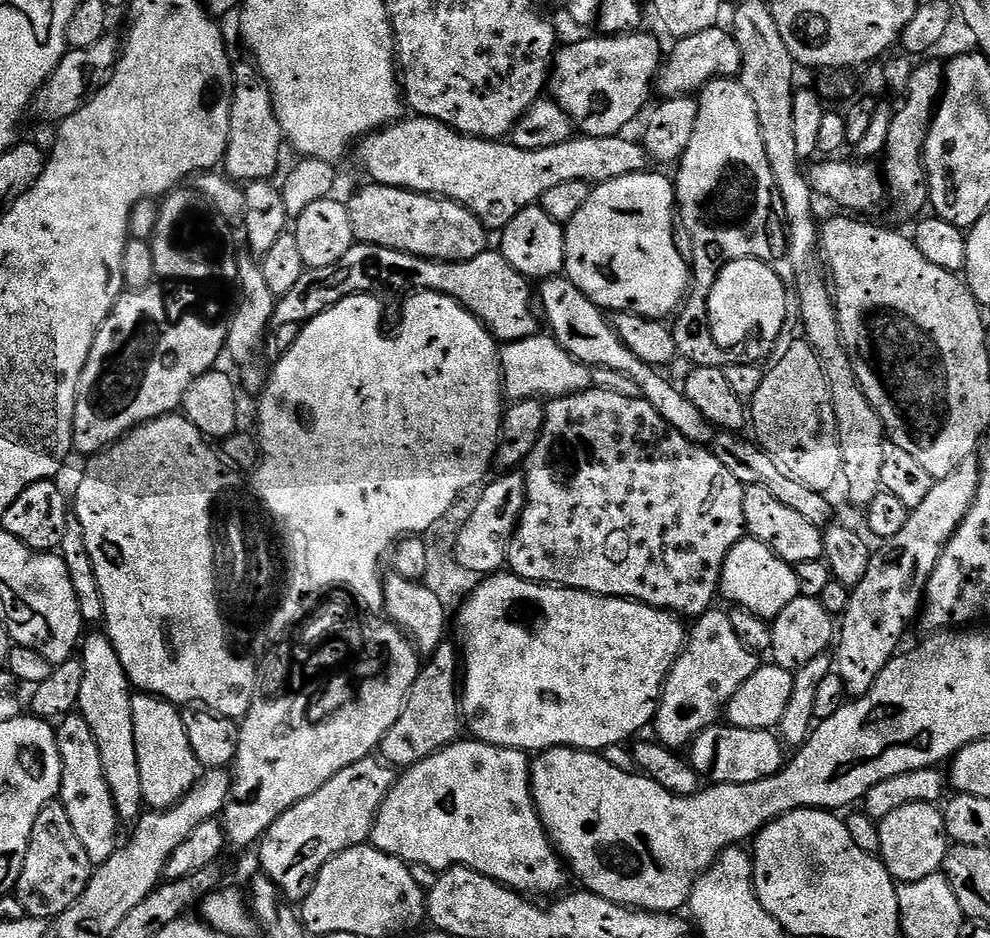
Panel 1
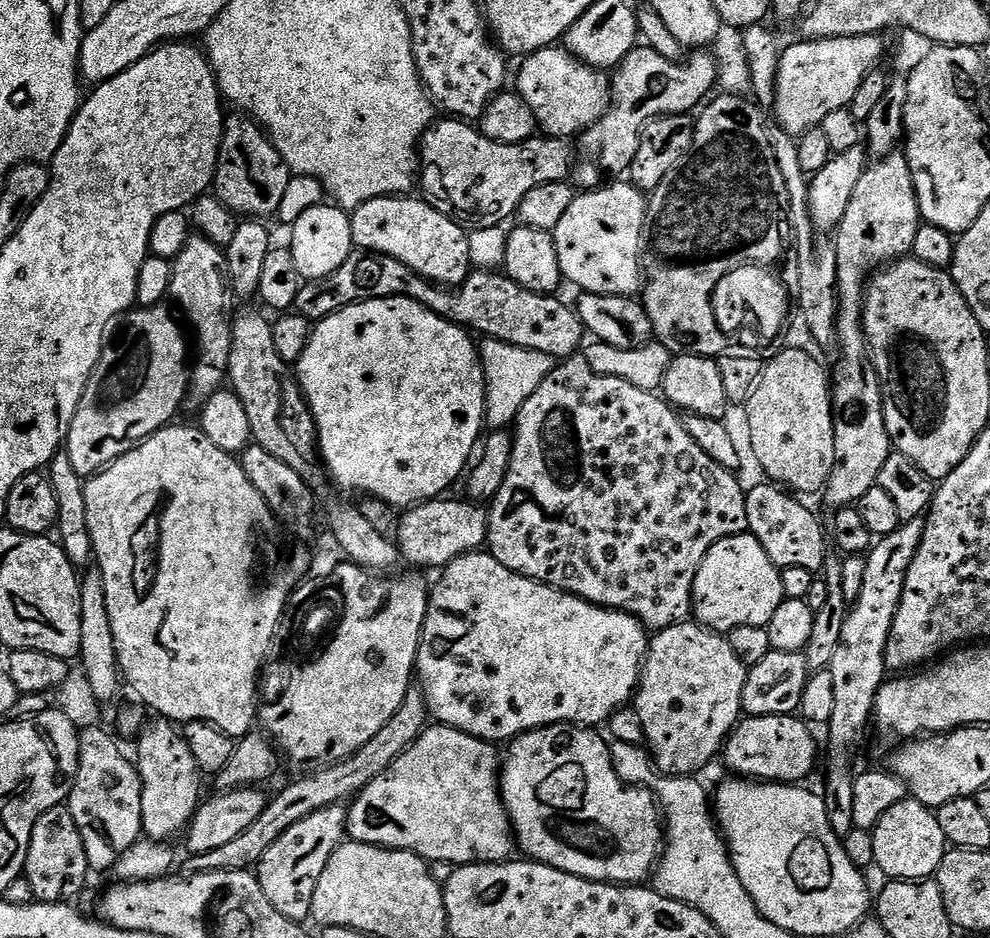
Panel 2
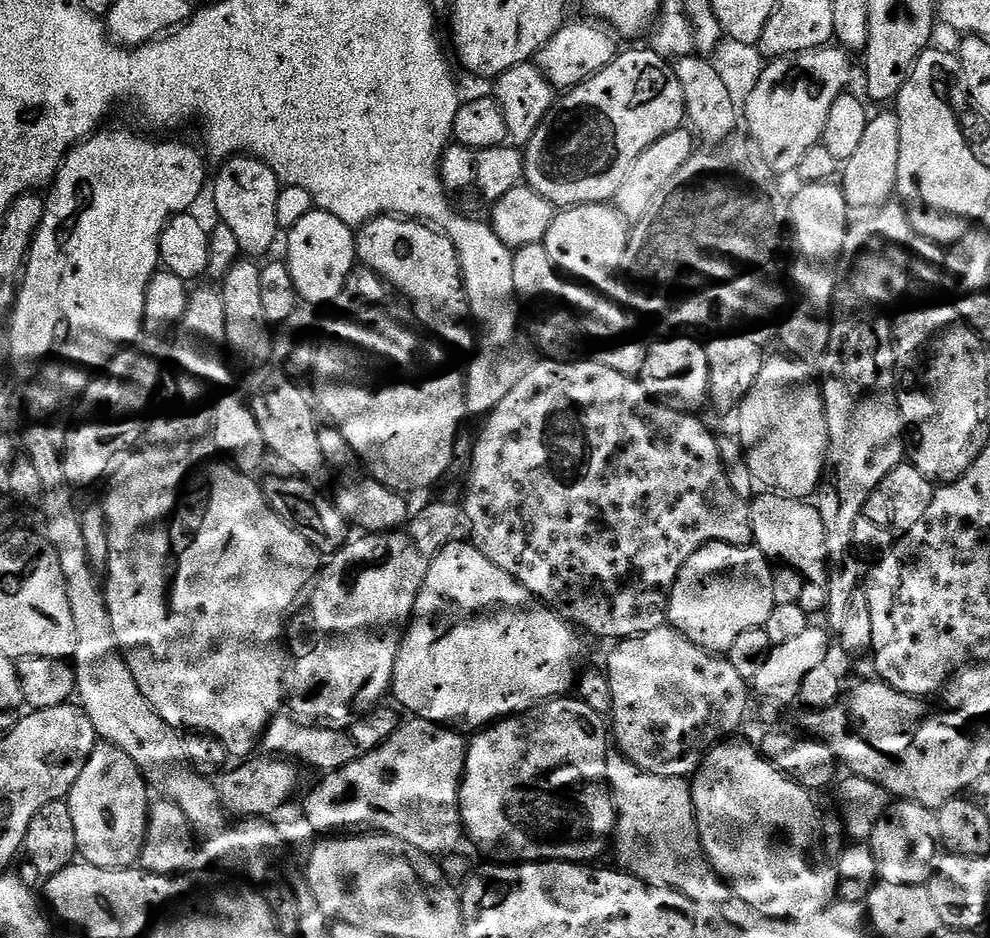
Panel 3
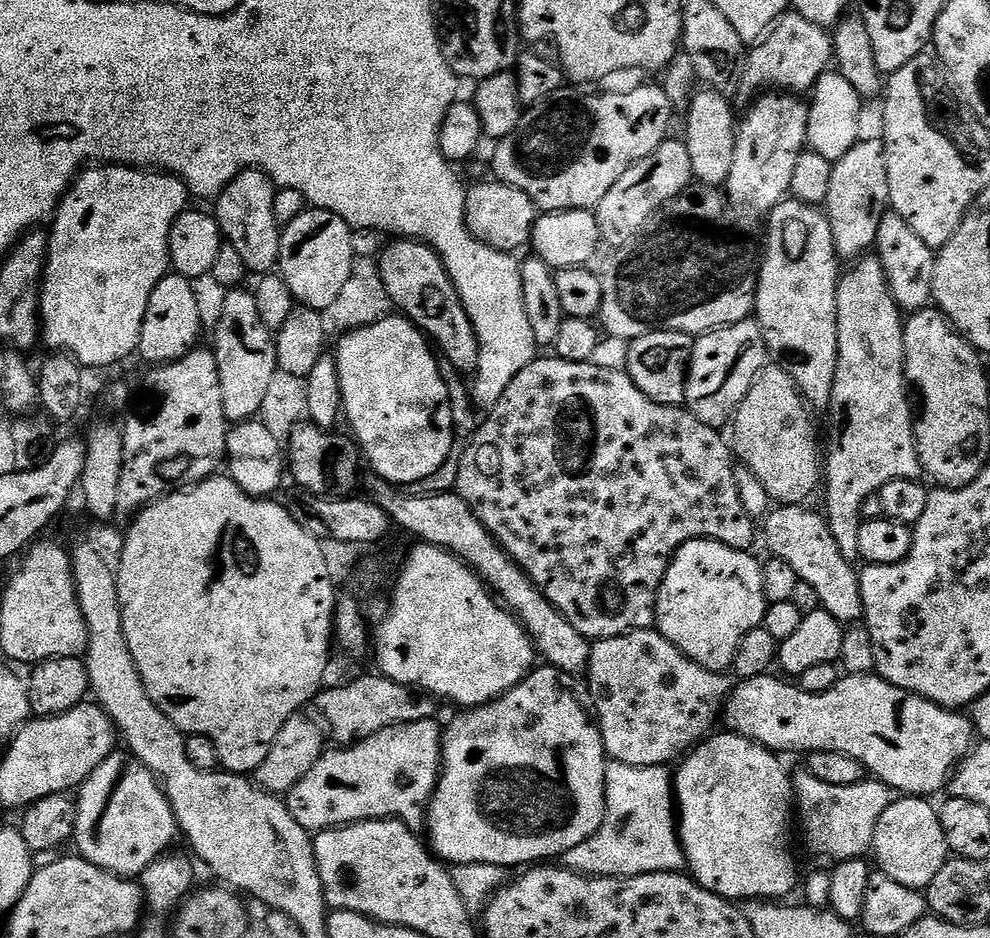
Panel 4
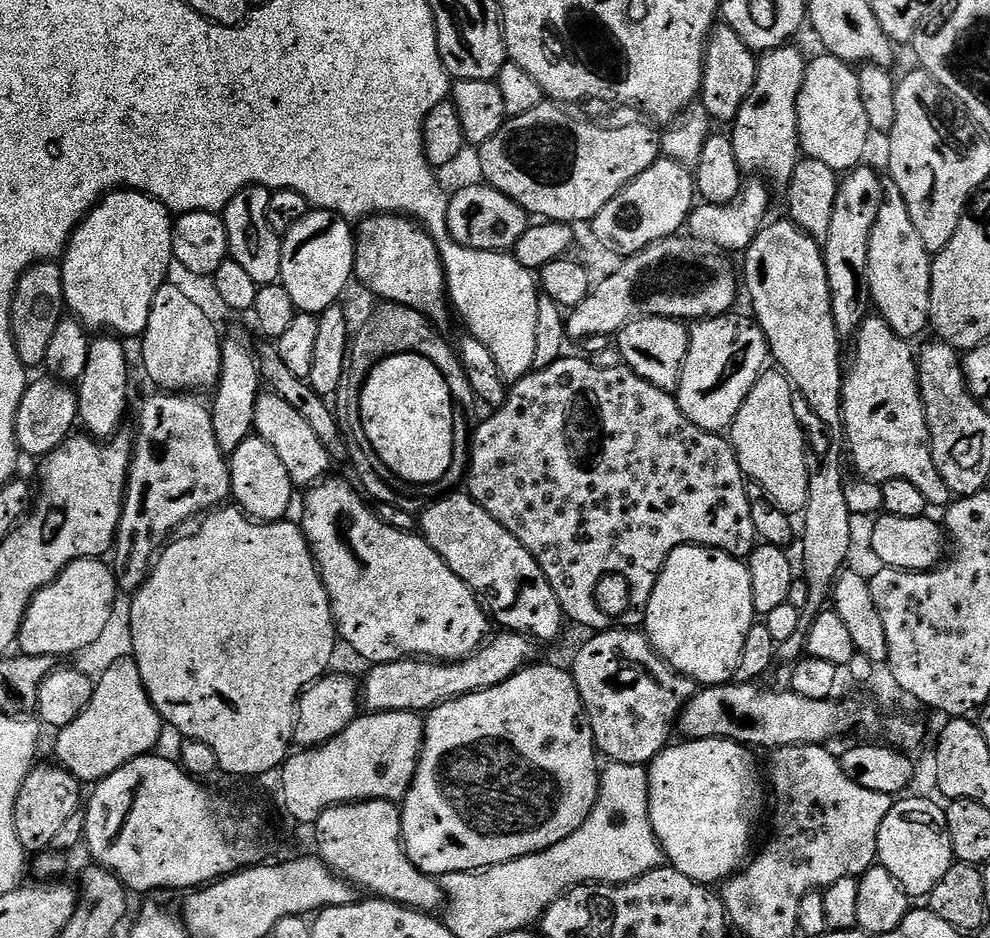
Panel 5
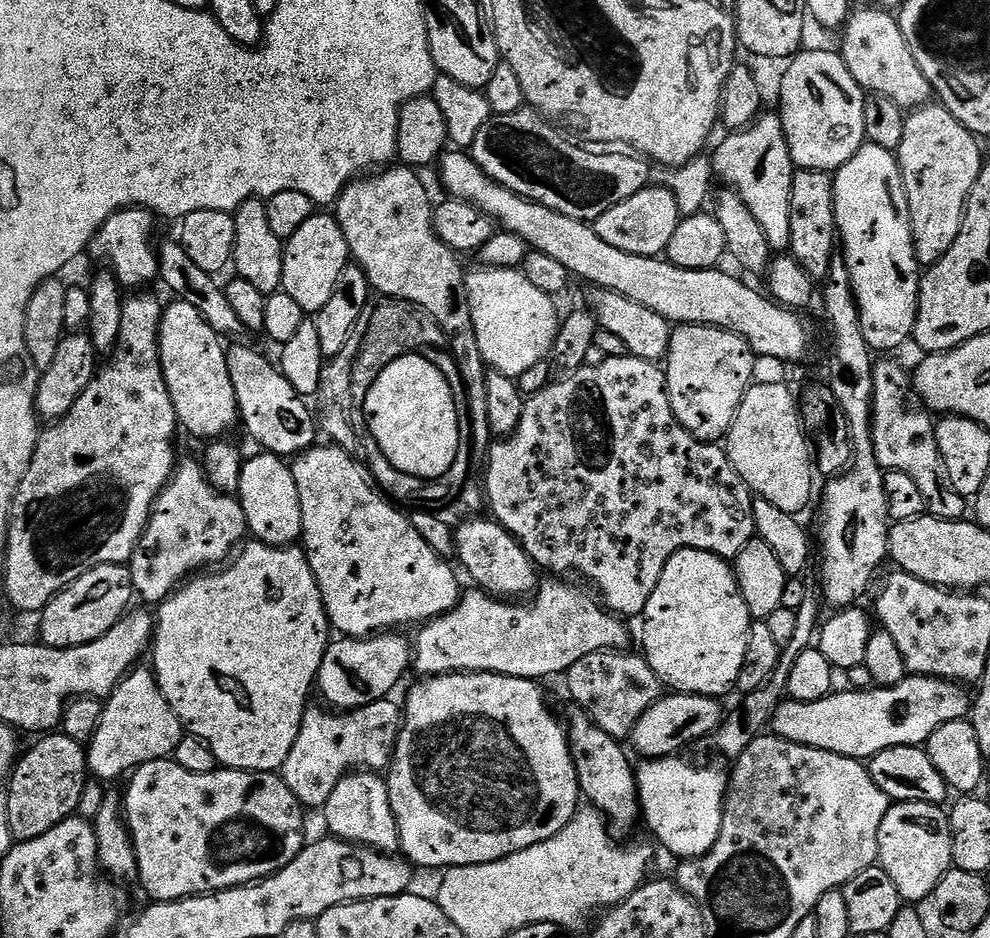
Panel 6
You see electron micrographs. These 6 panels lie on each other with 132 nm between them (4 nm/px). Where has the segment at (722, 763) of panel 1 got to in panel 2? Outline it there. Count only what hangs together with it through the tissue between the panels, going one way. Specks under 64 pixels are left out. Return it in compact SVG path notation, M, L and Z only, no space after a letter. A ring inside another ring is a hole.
M799 715L790 716L748 716L741 719L722 749L722 761L729 768L729 773L740 778L751 778L756 782L779 782L793 786L804 779L816 768L816 740L812 737L813 729Z

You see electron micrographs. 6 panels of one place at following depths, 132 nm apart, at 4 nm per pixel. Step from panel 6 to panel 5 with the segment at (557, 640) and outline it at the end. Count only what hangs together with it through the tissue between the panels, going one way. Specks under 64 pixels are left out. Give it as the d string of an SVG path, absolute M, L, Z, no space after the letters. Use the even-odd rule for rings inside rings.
M501 631L501 636L493 635L491 639L487 641L477 652L472 653L471 656L466 660L461 660L459 662L437 662L434 660L429 660L427 658L409 658L407 660L396 660L392 664L373 664L367 670L368 677L362 680L362 704L368 712L419 712L421 714L427 714L432 711L432 709L438 707L440 704L445 704L450 702L456 696L465 696L471 692L477 692L478 690L486 690L487 688L493 688L498 686L502 682L506 682L510 679L515 672L519 672L521 668L525 667L533 659L532 656L532 646L534 646L533 641L526 636L520 635L517 632L512 631Z

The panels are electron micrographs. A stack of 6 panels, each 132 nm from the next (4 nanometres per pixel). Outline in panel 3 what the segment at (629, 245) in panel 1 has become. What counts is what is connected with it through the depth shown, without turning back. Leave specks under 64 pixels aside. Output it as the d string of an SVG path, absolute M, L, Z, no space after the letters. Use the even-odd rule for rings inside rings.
M611 203L578 204L575 208L557 211L542 243L561 273L577 281L600 286L611 272L612 275L619 273L629 231L629 221Z

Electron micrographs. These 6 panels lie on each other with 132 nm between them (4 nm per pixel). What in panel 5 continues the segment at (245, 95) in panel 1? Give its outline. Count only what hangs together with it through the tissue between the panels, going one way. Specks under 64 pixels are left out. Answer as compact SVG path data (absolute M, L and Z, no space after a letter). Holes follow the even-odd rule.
M260 184L243 188L224 208L222 213L226 234L228 235L228 255L238 266L250 273L250 278L258 285L275 284L280 279L282 270L281 233L270 226L266 210L270 210L272 192Z

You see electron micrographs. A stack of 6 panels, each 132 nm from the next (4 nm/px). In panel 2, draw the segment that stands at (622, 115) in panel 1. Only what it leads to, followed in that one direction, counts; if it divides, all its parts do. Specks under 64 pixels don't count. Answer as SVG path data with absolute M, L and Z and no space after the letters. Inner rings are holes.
M563 46L543 48L537 52L527 53L520 64L520 73L515 73L514 88L520 93L520 97L530 106L530 110L536 119L536 127L548 138L572 138L579 137L591 124L597 124L604 117L610 103L610 76L607 71L591 68L586 62L582 62L575 54Z

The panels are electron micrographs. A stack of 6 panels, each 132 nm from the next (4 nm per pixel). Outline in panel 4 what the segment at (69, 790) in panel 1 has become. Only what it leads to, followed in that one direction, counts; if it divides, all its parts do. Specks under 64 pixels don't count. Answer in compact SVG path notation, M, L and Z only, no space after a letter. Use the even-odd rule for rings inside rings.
M127 751L113 752L112 756L106 758L106 762L102 762L102 766L98 766L94 774L90 774L90 778L80 785L76 800L74 844L80 847L77 848L79 855L94 866L112 872L115 876L139 878L146 866L150 866L171 849L168 847L175 842L176 836L178 840L176 810L160 787L160 781L138 757Z

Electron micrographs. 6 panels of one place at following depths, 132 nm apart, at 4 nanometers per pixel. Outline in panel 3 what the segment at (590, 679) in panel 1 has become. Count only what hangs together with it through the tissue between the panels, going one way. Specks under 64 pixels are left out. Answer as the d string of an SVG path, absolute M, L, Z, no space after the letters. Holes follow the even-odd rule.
M457 538L440 551L438 558L434 558L434 562L430 562L430 574L426 574L426 582L422 582L422 590L418 594L416 614L412 618L412 623L408 625L408 631L404 633L404 641L400 644L398 662L394 666L391 695L396 696L397 702L395 701L395 703L405 713L408 711L409 717L443 724L453 730L465 730L464 728L483 730L498 720L505 720L507 716L526 712L549 700L567 697L571 693L568 692L571 688L573 691L578 680L576 663L579 662L580 655L584 652L584 644L575 634L577 635L573 625L561 618L533 592L526 590L526 586L522 586L522 582L518 582L510 574L506 574L506 570L502 570L502 566L494 566L494 562L490 562L490 558L486 558L486 554L482 554L482 550L478 550L467 539Z

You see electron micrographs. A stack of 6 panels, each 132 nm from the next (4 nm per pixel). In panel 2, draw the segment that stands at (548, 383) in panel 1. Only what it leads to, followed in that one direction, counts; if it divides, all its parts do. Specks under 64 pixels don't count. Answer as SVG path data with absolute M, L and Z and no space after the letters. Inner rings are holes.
M488 338L483 343L479 345L479 349L480 361L484 364L484 385L486 386L484 419L489 429L504 430L515 421L526 398L530 398L530 394L534 394L534 390L542 386L550 368L550 360L538 350L515 348L513 344L507 344L501 340Z

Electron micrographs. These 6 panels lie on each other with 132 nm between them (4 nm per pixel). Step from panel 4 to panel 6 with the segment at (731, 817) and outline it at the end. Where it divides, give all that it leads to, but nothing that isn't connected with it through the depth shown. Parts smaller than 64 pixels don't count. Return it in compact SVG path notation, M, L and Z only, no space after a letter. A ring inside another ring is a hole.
M679 755L666 756L662 760L649 760L643 761L644 765L639 765L636 768L636 785L640 791L640 811L642 813L643 823L648 823L648 828L654 835L660 839L660 844L668 852L673 852L674 855L680 856L681 861L695 860L698 856L704 856L714 846L714 842L718 842L720 837L720 827L722 826L722 814L724 813L724 795L728 793L728 776L720 768L695 768L688 760L680 760Z

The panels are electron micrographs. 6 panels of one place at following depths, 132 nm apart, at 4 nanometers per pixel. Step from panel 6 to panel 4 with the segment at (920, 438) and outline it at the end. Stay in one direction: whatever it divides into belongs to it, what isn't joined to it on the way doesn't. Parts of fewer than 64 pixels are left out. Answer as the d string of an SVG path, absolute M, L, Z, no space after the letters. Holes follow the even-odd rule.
M869 254L853 263L840 277L836 288L836 325L838 350L836 373L832 387L832 437L826 444L826 488L828 484L828 512L826 519L838 550L847 560L860 560L858 530L868 496L875 496L891 480L920 480L922 469L916 449L914 404L908 401L910 385L904 379L904 321L902 309L892 297L884 264Z

